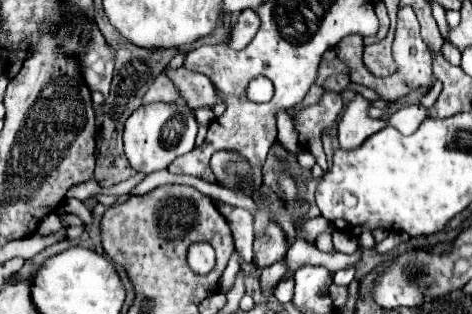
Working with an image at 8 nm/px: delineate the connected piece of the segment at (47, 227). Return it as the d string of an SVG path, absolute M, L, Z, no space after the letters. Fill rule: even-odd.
M56 212L47 215L37 227L37 234L41 234L41 236L49 236L50 234L57 234L61 231L62 227L60 226L60 220Z

